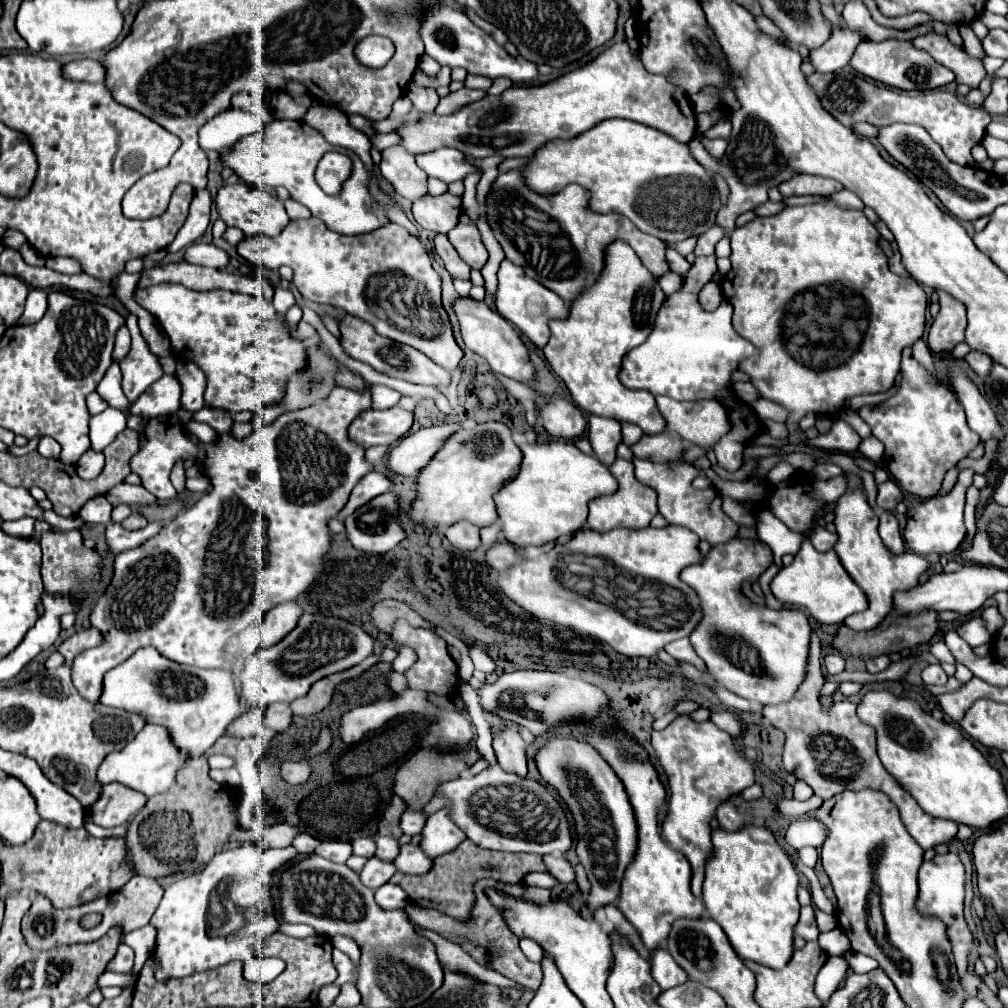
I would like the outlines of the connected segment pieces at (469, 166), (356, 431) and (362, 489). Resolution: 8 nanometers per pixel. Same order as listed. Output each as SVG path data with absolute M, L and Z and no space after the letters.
M439 148L429 154L419 154L417 164L427 172L427 176L437 178L445 184L465 180L469 174L479 172L479 168L455 148Z
M393 406L389 410L363 410L349 426L349 440L369 446L389 446L397 442L413 424L413 412Z
M369 472L367 476L363 476L363 480L353 488L345 508L337 514L339 520L345 520L349 514L353 514L361 504L367 504L369 500L373 500L379 494L389 492L391 482L383 472Z

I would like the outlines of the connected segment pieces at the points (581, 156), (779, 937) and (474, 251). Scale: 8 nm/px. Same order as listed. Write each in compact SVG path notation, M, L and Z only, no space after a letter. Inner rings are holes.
M611 118L595 124L595 128L581 132L571 140L549 140L529 162L521 168L521 176L529 190L553 196L569 184L579 184L589 190L589 210L597 214L617 212L627 216L641 232L651 234L669 244L681 242L689 236L701 236L715 224L715 214L721 208L717 188L711 180L711 174L691 156L689 146L673 140L671 136L649 128L645 124L629 122L623 118Z
M747 824L735 832L715 828L711 840L713 852L703 882L703 902L709 918L723 928L739 958L781 970L793 954L793 924L799 916L799 876L789 856L767 826Z
M457 224L449 234L449 242L455 246L455 250L459 252L459 256L473 268L473 270L481 270L489 258L487 248L481 242L479 230L475 228L475 224Z

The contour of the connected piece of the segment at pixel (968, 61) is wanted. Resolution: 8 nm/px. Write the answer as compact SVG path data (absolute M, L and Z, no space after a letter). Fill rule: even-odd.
M935 34L919 36L913 40L913 46L929 52L935 62L949 68L955 74L957 84L967 84L971 88L979 88L981 80L985 80L985 76L987 76L983 62L977 58L971 58L967 52L963 52L961 48L951 44L947 36L935 36Z

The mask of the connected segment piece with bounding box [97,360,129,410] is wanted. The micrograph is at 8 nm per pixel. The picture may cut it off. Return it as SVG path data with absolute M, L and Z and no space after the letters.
M117 360L111 362L109 370L103 376L103 382L97 386L97 392L103 400L107 400L109 406L115 406L119 410L125 410L129 406L129 400L123 396L123 390L121 390L121 370Z

